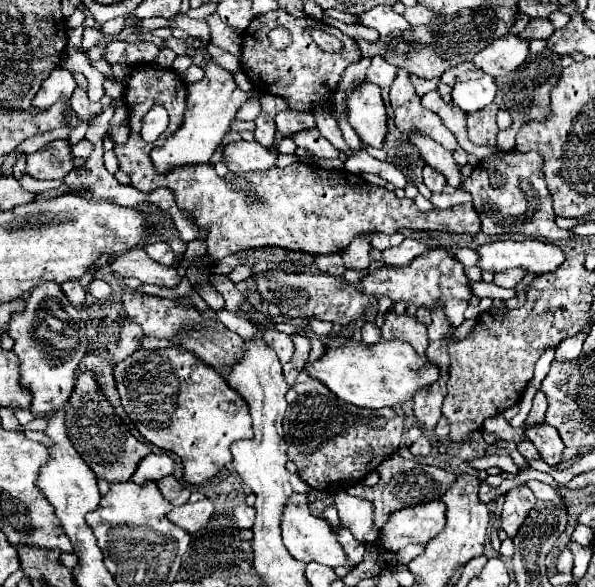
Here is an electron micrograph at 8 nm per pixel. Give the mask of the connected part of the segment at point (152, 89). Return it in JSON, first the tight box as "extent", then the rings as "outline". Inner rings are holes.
{"extent":[114,68,480,262],"outline":[[[172,68],[132,70],[126,82],[124,94],[130,106],[130,140],[116,144],[114,152],[120,160],[120,170],[132,178],[132,186],[140,192],[152,192],[154,188],[170,188],[174,200],[182,212],[190,214],[190,220],[198,226],[198,238],[206,242],[208,256],[220,262],[238,250],[258,246],[278,246],[304,254],[336,254],[348,248],[356,236],[384,232],[394,234],[400,230],[440,230],[440,232],[480,232],[480,220],[472,202],[448,208],[420,212],[414,200],[398,198],[394,192],[372,186],[360,176],[346,170],[324,170],[318,166],[294,162],[286,168],[272,168],[241,174],[229,173],[220,178],[212,164],[174,168],[166,176],[160,176],[150,160],[150,152],[162,146],[164,140],[176,132],[182,124],[186,110],[186,86]],[[152,106],[164,106],[170,114],[168,132],[164,132],[154,144],[146,144],[140,138],[142,118]]]}

